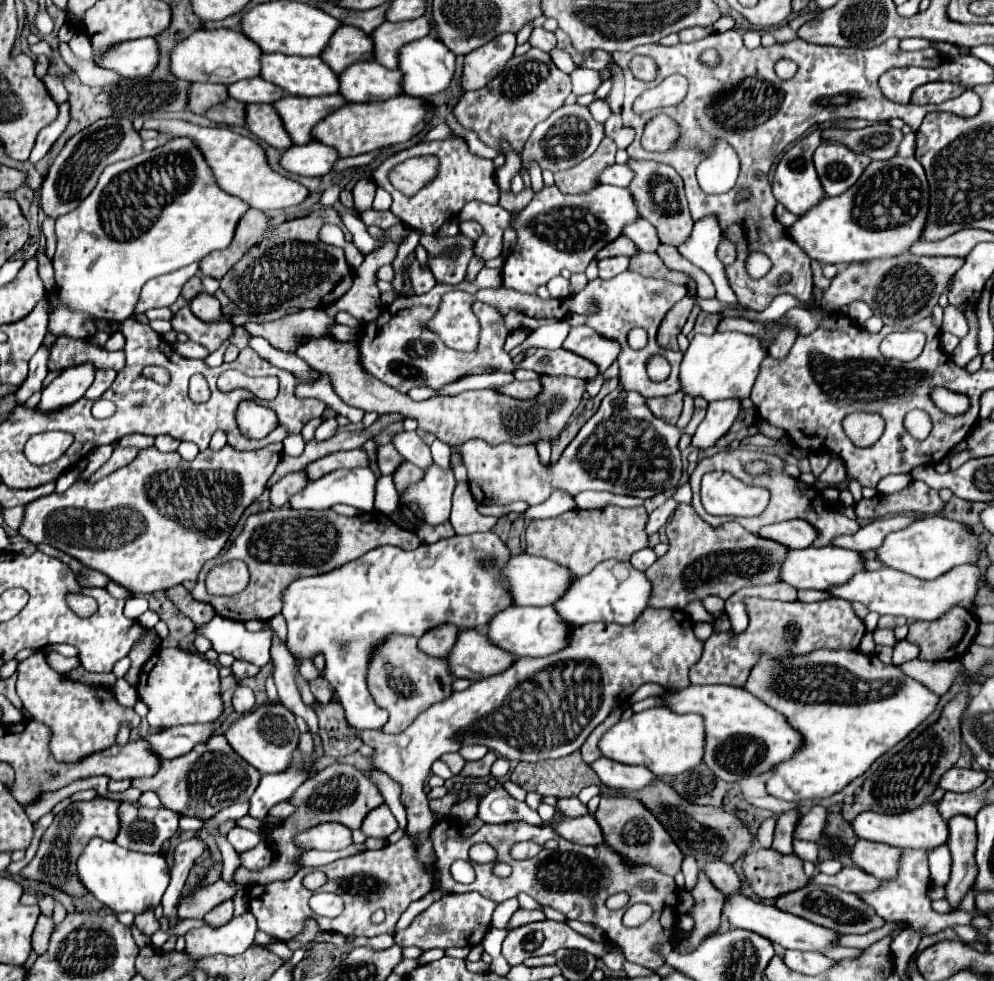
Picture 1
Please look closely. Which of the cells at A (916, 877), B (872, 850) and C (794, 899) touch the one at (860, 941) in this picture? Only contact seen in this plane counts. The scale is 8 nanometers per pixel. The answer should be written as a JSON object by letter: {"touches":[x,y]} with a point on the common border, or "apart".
{"A":{"touches":[897,921]},"B":"apart","C":{"touches":[866,932]}}

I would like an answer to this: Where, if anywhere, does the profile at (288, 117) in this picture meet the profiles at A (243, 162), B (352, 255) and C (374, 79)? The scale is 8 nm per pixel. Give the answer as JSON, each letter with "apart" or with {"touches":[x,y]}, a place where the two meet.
{"A":"apart","B":"apart","C":{"touches":[343,96]}}

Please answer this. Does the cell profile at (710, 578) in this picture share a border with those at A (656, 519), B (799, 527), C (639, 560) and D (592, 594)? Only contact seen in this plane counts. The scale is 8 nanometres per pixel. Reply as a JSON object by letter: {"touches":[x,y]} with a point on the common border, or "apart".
{"A":{"touches":[670,517]},"B":{"touches":[773,540]},"C":{"touches":[650,564]},"D":{"touches":[651,586]}}

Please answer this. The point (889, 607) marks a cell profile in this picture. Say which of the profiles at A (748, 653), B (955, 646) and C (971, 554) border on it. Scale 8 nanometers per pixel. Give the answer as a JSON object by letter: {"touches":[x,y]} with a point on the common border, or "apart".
{"A":{"touches":[841,598]},"B":{"touches":[945,613]},"C":{"touches":[926,578]}}

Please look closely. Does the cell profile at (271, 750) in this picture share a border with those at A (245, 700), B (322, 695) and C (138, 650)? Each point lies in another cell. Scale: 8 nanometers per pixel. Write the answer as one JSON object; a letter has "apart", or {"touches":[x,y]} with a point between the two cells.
{"A":{"touches":[248,712]},"B":"apart","C":"apart"}

